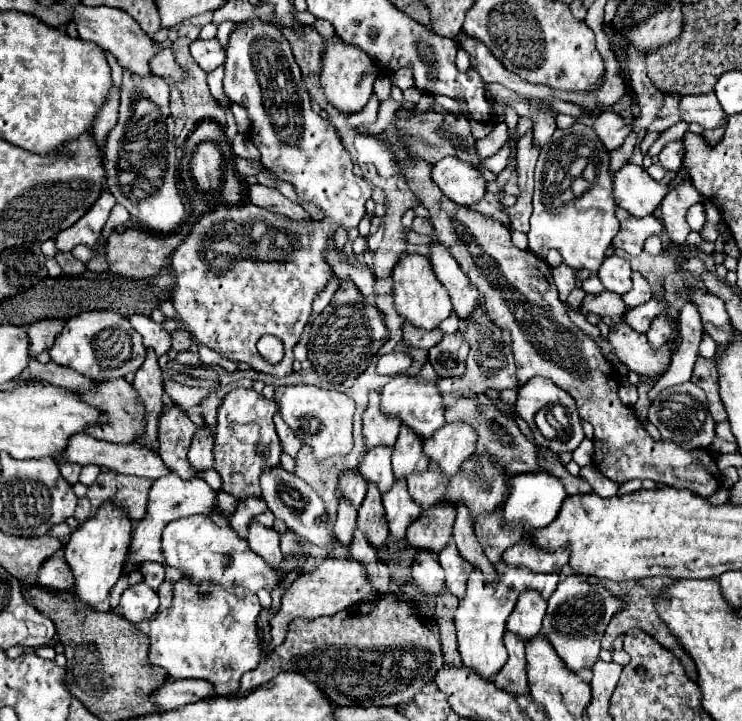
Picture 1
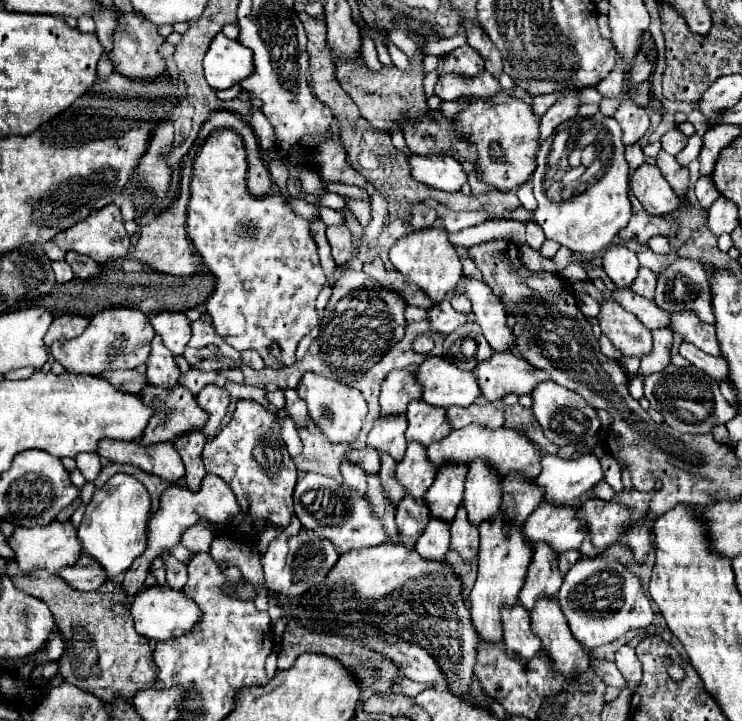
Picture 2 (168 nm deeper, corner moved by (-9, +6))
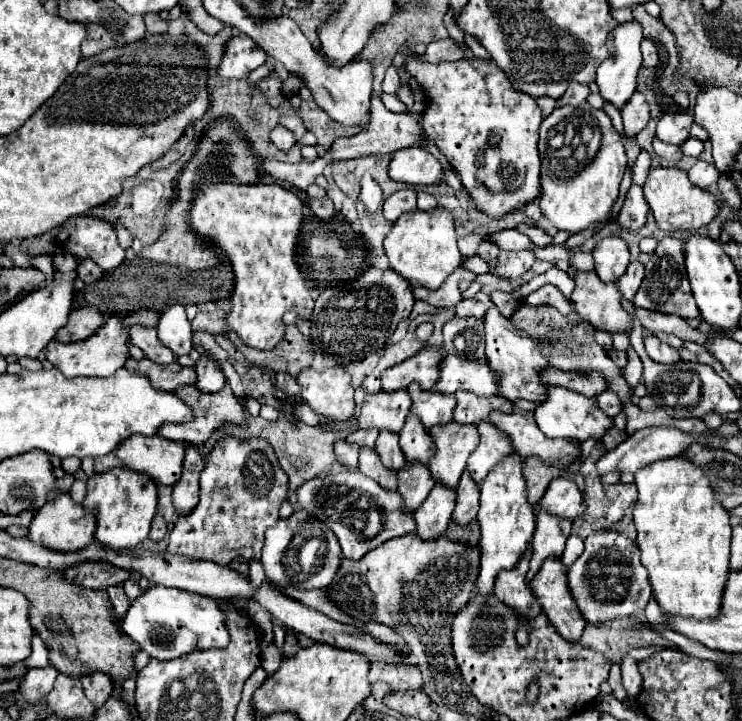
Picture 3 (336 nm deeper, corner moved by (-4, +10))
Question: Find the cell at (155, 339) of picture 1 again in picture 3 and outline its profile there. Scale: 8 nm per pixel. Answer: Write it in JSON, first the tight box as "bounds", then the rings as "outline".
{"bounds":[157,304,193,358],"outline":[[[175,304],[161,312],[157,334],[159,334],[159,340],[175,354],[175,358],[189,354],[193,348],[191,344],[193,330],[185,316],[185,308],[181,304]]]}

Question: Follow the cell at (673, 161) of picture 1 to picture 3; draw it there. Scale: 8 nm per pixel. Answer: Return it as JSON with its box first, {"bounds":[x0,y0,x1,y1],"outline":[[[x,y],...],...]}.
{"bounds":[657,112,693,146],"outline":[[[679,112],[679,114],[665,114],[657,122],[657,138],[667,144],[681,146],[689,138],[689,128],[693,124],[693,116]]]}

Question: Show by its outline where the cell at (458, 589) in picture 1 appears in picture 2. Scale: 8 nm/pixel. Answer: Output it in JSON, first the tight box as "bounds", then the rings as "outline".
{"bounds":[450,506,478,560],"outline":[[[458,506],[458,514],[454,516],[450,530],[452,530],[452,544],[450,546],[464,560],[476,558],[476,554],[478,554],[478,530],[474,530],[474,526],[470,526],[464,506]]]}

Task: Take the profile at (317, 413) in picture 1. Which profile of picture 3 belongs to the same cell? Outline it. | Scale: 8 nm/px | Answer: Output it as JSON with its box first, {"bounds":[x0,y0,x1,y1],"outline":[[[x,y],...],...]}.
{"bounds":[297,368,355,420],"outline":[[[305,368],[297,376],[301,398],[327,420],[349,420],[355,412],[351,376],[341,368],[327,368],[317,372]]]}

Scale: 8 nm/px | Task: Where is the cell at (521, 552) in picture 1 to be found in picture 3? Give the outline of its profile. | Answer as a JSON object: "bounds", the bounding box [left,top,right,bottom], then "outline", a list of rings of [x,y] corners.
{"bounds":[535,478,585,522],"outline":[[[563,478],[551,480],[543,498],[535,506],[547,510],[551,516],[565,518],[571,522],[577,520],[585,512],[583,494],[579,492],[577,484],[571,480],[563,480]]]}

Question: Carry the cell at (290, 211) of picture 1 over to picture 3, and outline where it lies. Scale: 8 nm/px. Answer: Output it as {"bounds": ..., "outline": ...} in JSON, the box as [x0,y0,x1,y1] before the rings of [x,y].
{"bounds":[411,270,473,306],"outline":[[[455,270],[445,282],[441,288],[437,290],[429,290],[429,288],[423,288],[423,286],[411,286],[413,288],[413,296],[415,300],[423,300],[431,306],[455,306],[459,300],[461,300],[461,290],[459,290],[459,282],[461,280],[473,280],[473,274],[469,270]]]}

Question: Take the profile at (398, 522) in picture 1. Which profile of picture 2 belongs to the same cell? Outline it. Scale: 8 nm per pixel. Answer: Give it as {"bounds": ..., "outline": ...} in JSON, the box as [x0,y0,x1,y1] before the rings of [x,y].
{"bounds":[396,442,436,498],"outline":[[[408,442],[404,460],[398,464],[396,470],[396,478],[404,486],[406,494],[422,498],[426,490],[432,486],[434,476],[436,470],[434,466],[430,466],[430,460],[426,458],[426,448],[418,446],[418,442]]]}

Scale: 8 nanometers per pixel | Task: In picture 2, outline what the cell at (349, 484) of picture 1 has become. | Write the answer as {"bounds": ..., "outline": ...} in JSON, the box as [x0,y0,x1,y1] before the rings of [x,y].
{"bounds":[346,446,380,474],"outline":[[[368,446],[362,448],[362,450],[348,450],[346,460],[354,462],[354,464],[360,464],[366,470],[366,474],[376,474],[380,470],[378,450],[370,450]]]}

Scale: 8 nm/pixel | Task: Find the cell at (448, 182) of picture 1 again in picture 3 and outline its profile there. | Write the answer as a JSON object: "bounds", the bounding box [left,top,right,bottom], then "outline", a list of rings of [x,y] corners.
{"bounds":[389,146,443,186],"outline":[[[413,146],[397,150],[393,154],[393,160],[389,164],[389,176],[407,184],[435,186],[443,178],[443,166],[427,150]]]}

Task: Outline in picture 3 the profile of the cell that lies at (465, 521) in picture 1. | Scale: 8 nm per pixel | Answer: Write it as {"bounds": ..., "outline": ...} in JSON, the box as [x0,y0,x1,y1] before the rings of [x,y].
{"bounds":[467,422,513,484],"outline":[[[481,422],[477,428],[481,434],[481,442],[469,456],[467,470],[471,478],[477,484],[481,484],[487,478],[487,474],[497,464],[501,464],[509,456],[509,452],[513,452],[513,446],[509,446],[509,438],[505,438],[505,434],[501,434],[499,430],[493,430],[489,422]]]}

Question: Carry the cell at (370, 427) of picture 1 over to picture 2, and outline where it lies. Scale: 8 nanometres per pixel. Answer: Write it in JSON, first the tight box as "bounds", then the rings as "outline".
{"bounds":[380,368,422,416],"outline":[[[412,368],[392,370],[382,382],[382,392],[380,392],[382,416],[402,414],[406,412],[406,406],[412,400],[420,398],[422,390],[418,390],[418,382],[414,382],[414,370]]]}

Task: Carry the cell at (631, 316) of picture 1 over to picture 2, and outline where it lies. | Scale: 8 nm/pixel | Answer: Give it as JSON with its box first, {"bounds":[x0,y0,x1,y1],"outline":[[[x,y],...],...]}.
{"bounds":[670,312,722,356],"outline":[[[676,312],[676,314],[672,314],[670,330],[682,334],[684,340],[688,340],[690,344],[694,344],[696,348],[700,348],[702,352],[706,352],[710,356],[720,356],[722,354],[718,350],[718,340],[716,340],[714,326],[700,322],[698,316],[692,314],[692,312]]]}

